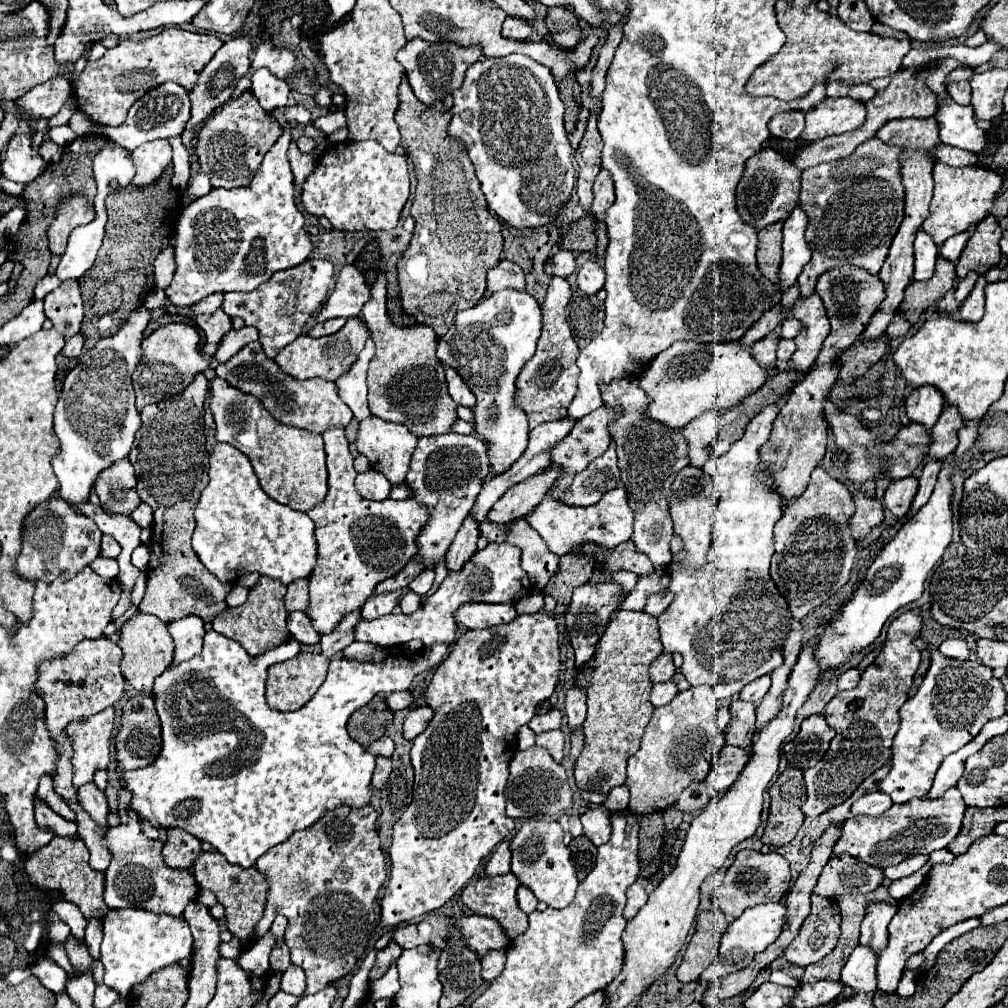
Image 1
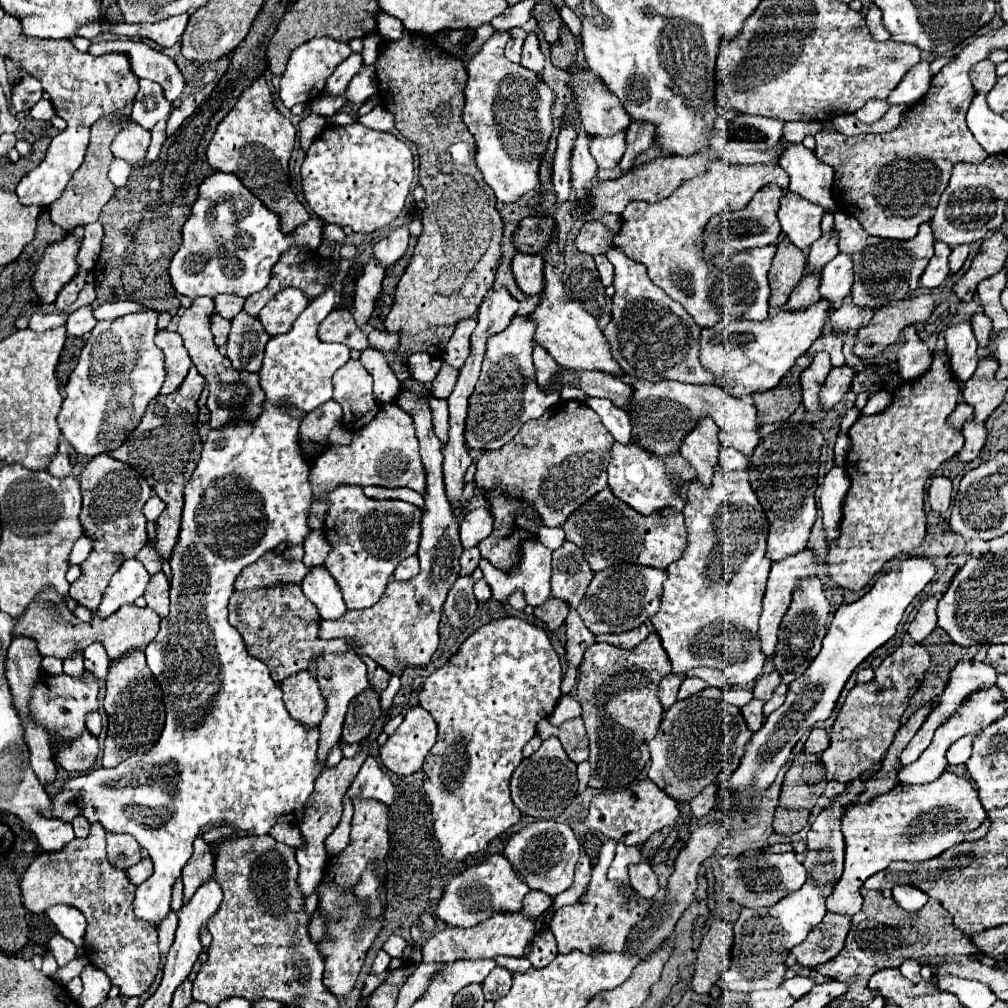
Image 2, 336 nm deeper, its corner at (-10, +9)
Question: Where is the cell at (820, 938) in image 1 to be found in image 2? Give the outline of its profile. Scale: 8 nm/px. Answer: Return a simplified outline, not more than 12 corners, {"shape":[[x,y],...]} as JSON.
{"shape":[[834,912],[790,950],[816,968],[838,956],[850,918]]}

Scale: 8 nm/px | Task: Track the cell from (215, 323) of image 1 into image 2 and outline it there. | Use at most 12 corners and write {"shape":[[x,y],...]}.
{"shape":[[212,314],[216,346],[226,344],[230,320]]}

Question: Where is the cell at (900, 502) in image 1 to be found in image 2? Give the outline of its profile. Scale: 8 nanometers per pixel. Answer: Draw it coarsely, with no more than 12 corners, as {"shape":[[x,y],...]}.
{"shape":[[932,478],[928,502],[934,512],[950,506],[952,480]]}

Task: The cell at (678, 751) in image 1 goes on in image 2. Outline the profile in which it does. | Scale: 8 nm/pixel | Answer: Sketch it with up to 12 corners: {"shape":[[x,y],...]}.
{"shape":[[708,686],[664,712],[648,778],[690,802],[752,732]]}

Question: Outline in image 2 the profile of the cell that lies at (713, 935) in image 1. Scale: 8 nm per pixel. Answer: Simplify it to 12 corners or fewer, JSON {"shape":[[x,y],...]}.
{"shape":[[714,920],[698,948],[694,992],[730,966],[732,924]]}

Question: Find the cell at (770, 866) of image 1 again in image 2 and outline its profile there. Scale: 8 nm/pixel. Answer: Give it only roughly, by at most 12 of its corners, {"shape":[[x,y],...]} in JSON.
{"shape":[[792,844],[748,850],[722,868],[724,892],[774,906],[806,882]]}

